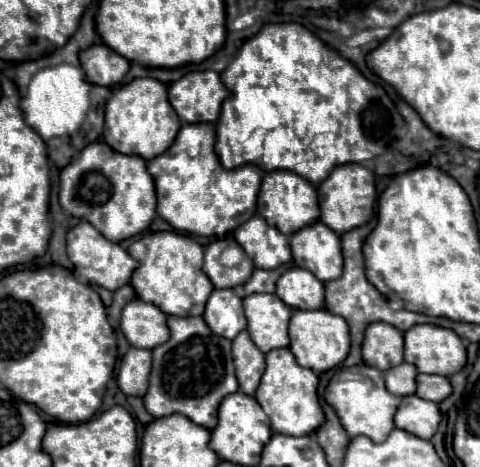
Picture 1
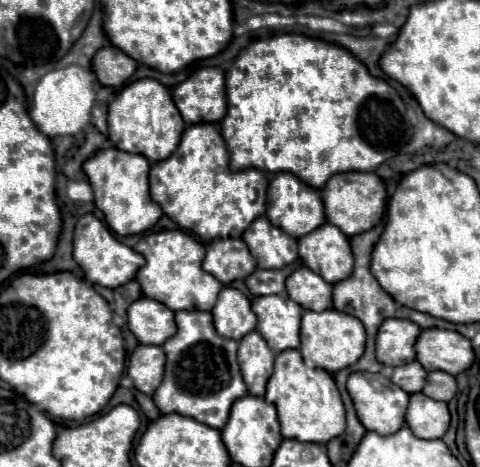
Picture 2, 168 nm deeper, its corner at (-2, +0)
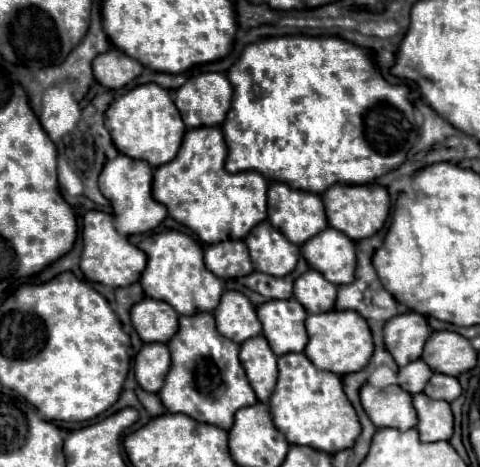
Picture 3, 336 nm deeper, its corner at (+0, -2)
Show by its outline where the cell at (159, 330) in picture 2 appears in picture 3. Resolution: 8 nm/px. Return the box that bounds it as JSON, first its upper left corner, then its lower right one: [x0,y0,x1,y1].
[131,297,179,343]

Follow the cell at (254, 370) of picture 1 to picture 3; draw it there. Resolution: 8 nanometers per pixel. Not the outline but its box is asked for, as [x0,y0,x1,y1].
[239,335,277,403]

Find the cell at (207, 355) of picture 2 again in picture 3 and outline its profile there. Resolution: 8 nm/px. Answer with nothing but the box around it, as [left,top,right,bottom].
[159,313,257,431]

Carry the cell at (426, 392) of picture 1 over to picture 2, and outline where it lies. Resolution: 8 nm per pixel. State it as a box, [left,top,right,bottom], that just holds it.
[423,371,457,401]

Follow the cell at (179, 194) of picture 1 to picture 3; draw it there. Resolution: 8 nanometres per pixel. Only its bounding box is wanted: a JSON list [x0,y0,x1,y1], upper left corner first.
[153,127,267,243]

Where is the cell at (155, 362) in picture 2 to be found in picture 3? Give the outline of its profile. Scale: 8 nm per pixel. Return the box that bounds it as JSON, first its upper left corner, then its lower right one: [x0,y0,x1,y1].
[135,343,169,393]

